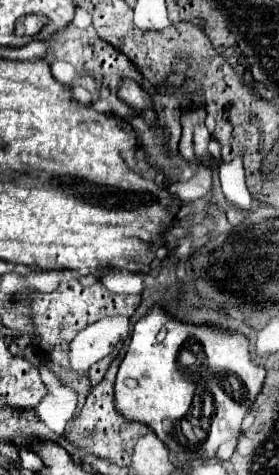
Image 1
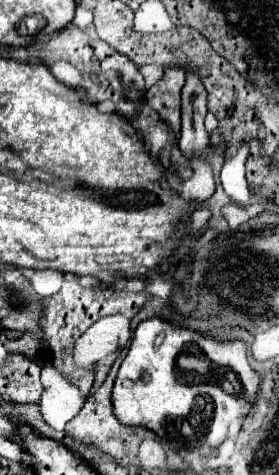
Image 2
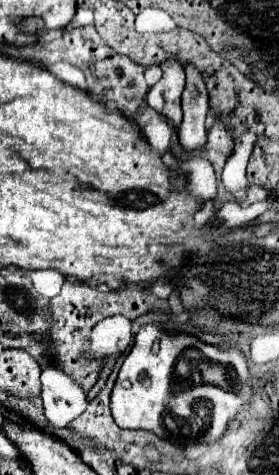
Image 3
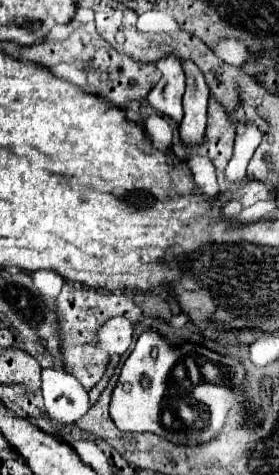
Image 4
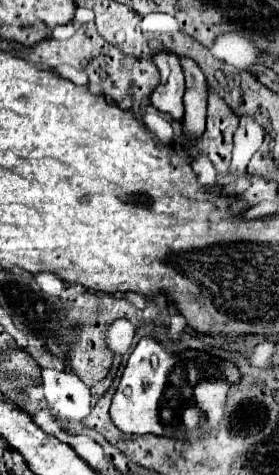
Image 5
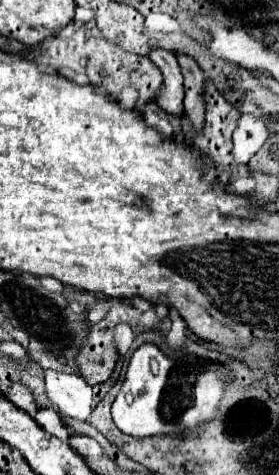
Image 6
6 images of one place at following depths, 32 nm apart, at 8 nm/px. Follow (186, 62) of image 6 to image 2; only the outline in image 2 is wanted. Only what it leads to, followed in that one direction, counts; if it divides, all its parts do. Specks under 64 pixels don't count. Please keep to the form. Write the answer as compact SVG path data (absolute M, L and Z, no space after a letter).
M186 72L186 84L182 90L182 128L180 128L180 150L192 158L208 148L208 132L204 128L206 116L206 92L200 84L200 76Z

